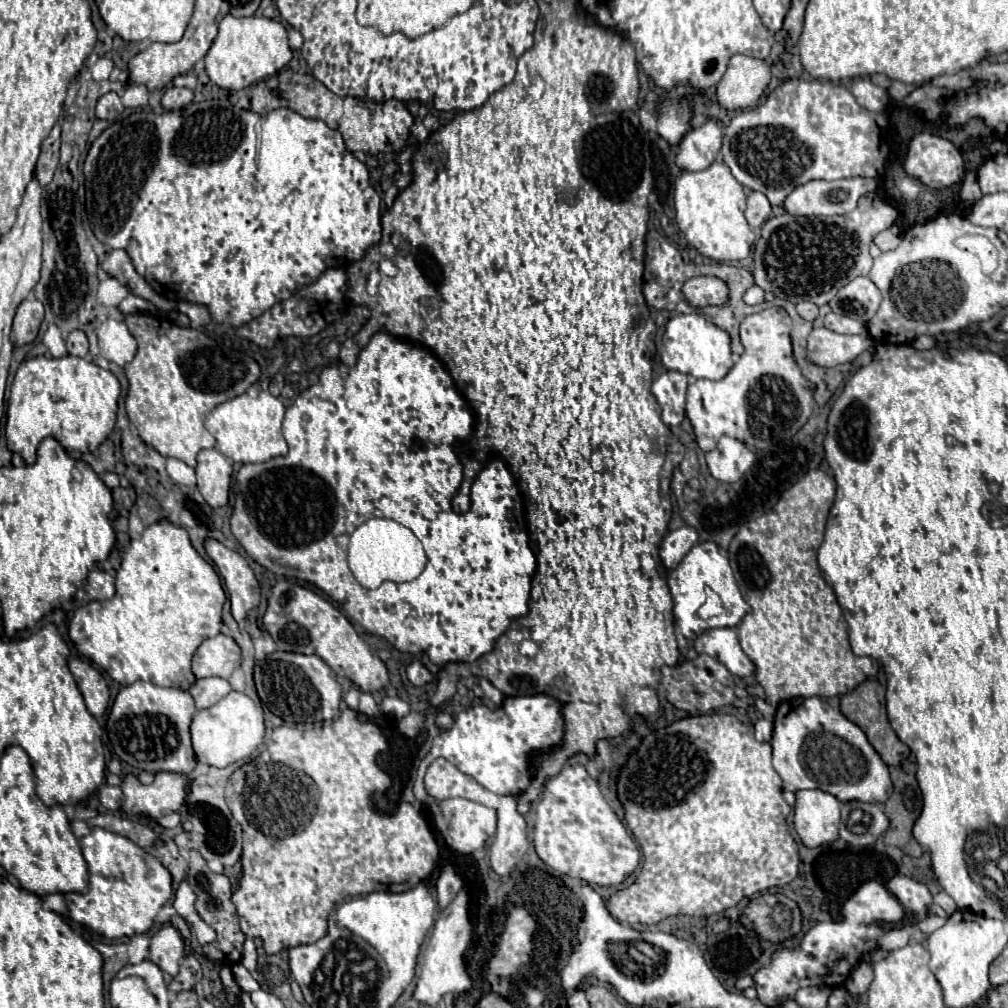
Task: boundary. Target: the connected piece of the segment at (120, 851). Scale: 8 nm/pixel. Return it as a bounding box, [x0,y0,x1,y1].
[66,828,172,938]

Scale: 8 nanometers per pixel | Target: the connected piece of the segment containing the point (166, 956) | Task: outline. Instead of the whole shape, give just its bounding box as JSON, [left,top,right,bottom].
[150,924,184,976]

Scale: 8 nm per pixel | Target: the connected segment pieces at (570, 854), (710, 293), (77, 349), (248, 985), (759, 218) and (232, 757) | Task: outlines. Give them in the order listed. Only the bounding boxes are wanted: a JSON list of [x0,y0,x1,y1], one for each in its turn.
[[534,764,640,886],[682,277,728,306],[66,330,88,356],[230,962,260,992],[744,192,772,228],[192,692,264,768]]

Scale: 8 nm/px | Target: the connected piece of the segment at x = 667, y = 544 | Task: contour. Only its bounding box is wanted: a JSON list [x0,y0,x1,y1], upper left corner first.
[660,526,698,568]

